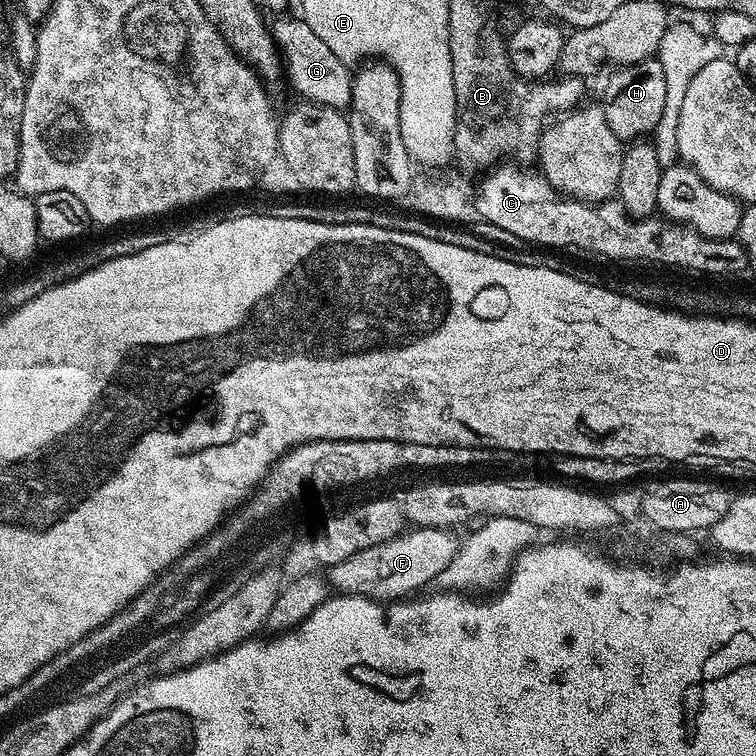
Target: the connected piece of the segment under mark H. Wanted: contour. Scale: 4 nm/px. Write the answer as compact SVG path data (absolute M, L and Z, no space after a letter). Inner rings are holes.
M658 59L617 67L604 88L602 107L610 130L621 142L636 142L652 134L662 118L666 105L666 81Z

